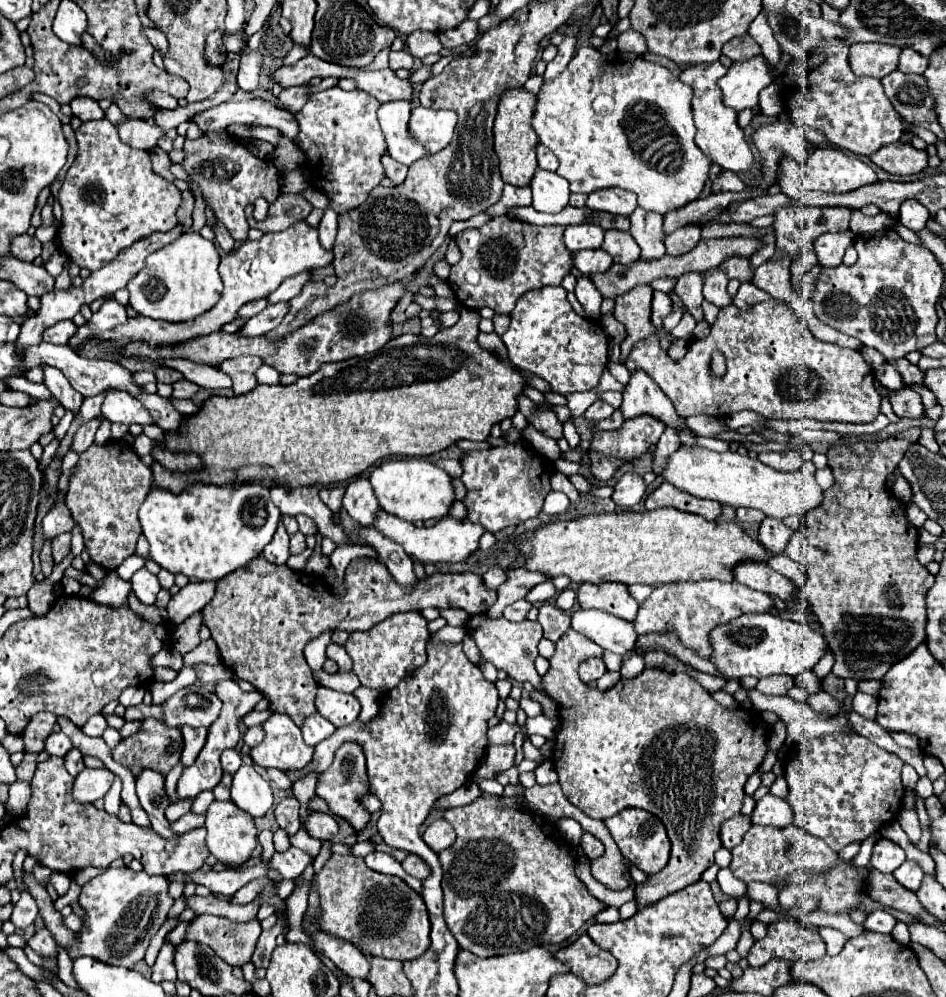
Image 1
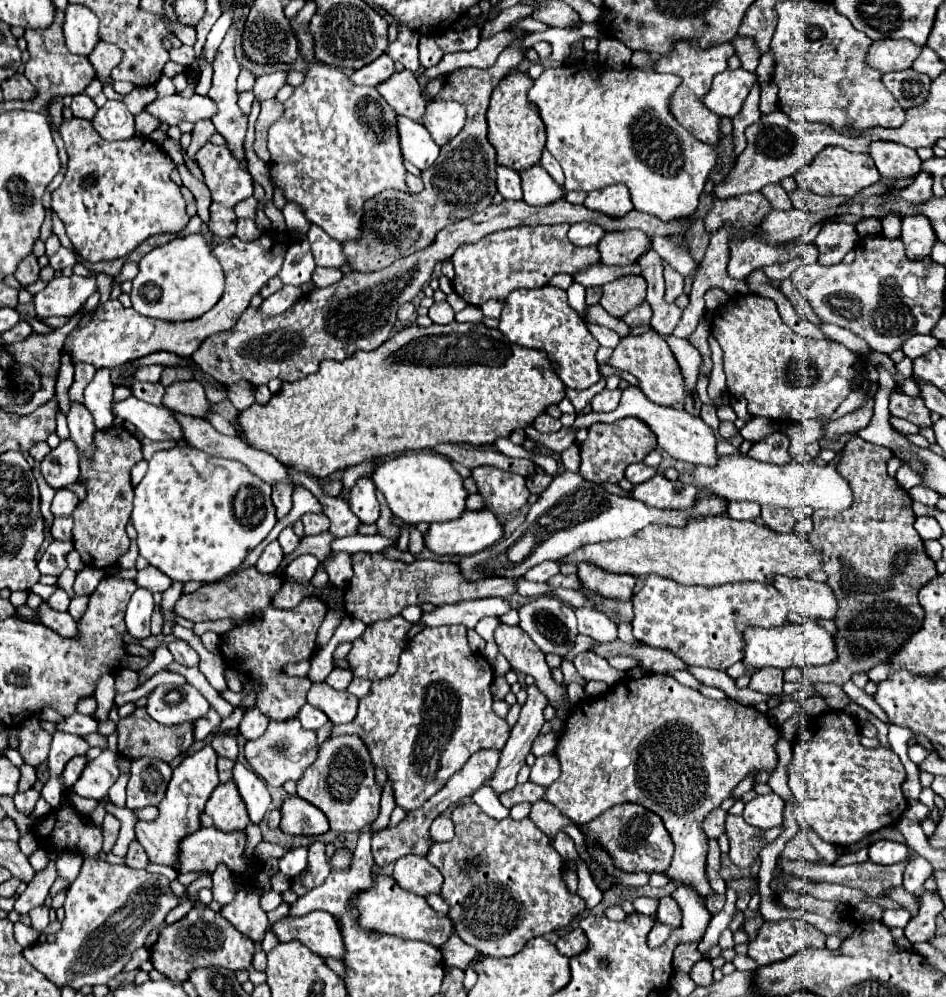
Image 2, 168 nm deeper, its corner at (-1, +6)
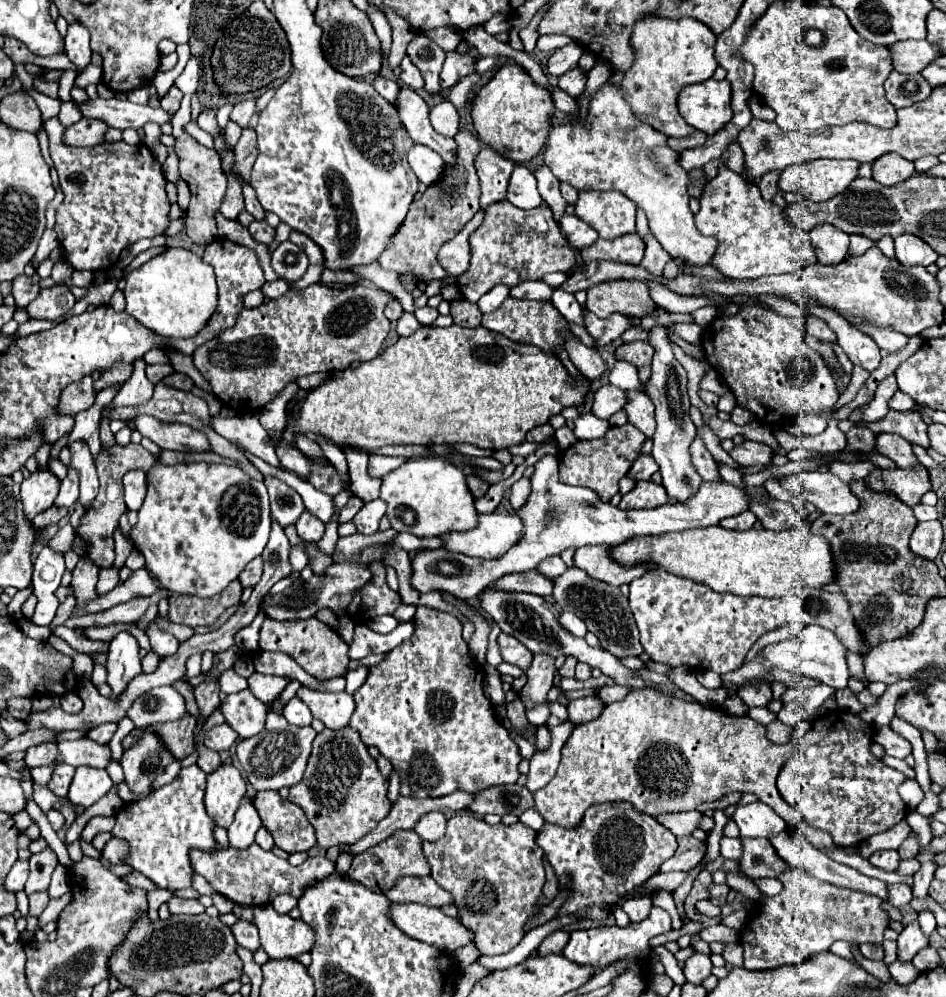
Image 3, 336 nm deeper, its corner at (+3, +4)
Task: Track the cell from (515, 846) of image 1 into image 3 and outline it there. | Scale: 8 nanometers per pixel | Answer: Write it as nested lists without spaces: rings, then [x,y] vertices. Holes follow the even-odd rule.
[[[458,812],[446,824],[444,838],[422,842],[432,878],[452,892],[460,920],[474,930],[476,948],[482,954],[506,954],[524,936],[524,924],[534,916],[546,882],[542,850],[536,846],[536,832],[522,822],[512,826],[490,826],[466,812]]]

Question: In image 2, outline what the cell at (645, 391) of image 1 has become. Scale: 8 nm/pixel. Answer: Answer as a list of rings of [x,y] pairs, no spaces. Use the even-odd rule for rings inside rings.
[[[630,384],[628,388],[622,390],[620,406],[614,412],[608,412],[604,416],[596,416],[596,412],[580,414],[580,416],[576,416],[574,426],[576,428],[582,428],[582,426],[588,428],[594,422],[616,422],[616,420],[622,420],[622,418],[628,418],[628,416],[636,416],[636,418],[644,420],[652,428],[652,432],[656,434],[658,446],[662,450],[666,450],[672,458],[684,460],[684,462],[690,462],[690,464],[704,464],[704,466],[716,464],[716,436],[714,436],[714,430],[700,416],[692,416],[692,414],[680,412],[676,408],[652,404],[644,396],[644,392],[640,392],[640,388],[634,386],[634,384]]]

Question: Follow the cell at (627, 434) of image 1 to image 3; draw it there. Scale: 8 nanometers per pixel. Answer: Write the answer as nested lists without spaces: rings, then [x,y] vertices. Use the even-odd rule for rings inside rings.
[[[630,422],[624,426],[612,426],[602,440],[576,440],[558,456],[560,482],[572,486],[586,486],[594,490],[602,502],[608,502],[618,492],[618,480],[628,474],[632,462],[640,456],[644,440],[646,436]]]

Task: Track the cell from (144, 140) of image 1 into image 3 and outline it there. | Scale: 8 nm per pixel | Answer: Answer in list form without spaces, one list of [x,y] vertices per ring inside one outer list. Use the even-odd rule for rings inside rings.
[[[82,118],[74,126],[64,130],[64,144],[66,146],[96,146],[102,142],[108,126],[104,122]]]

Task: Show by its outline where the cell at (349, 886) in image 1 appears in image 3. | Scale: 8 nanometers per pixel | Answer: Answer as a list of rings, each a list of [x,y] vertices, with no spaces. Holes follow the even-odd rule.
[[[392,904],[390,916],[394,924],[410,938],[436,946],[444,954],[452,954],[474,942],[472,930],[458,918],[446,916],[440,908],[420,904]]]

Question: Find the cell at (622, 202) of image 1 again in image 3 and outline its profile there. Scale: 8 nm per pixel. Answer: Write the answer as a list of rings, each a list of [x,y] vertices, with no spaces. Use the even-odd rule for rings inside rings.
[[[580,192],[574,208],[578,218],[594,226],[604,240],[636,232],[636,204],[620,192]]]

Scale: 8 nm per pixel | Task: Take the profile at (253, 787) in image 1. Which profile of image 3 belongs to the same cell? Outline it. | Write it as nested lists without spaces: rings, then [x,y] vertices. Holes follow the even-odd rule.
[[[244,798],[232,826],[228,828],[230,846],[236,850],[246,850],[248,846],[252,846],[258,828],[260,828],[260,816],[256,814],[250,798]]]

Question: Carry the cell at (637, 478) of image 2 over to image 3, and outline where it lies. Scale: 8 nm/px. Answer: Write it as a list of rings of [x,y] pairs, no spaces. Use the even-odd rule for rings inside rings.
[[[640,454],[640,456],[636,458],[636,462],[632,464],[628,476],[634,478],[634,480],[650,480],[650,476],[652,476],[656,470],[658,470],[656,460],[654,460],[652,456],[648,456],[648,454]]]

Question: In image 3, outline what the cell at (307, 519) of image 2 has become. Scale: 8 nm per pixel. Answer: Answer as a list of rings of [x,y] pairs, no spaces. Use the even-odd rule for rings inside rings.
[[[304,512],[298,518],[296,530],[298,530],[298,536],[306,542],[318,542],[324,536],[324,524],[320,520],[312,518],[312,514],[308,514],[308,512]]]

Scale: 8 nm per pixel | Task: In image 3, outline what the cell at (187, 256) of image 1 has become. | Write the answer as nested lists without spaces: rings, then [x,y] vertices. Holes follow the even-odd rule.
[[[168,248],[164,254],[148,260],[126,276],[126,312],[142,326],[164,338],[192,338],[216,310],[214,270],[194,252],[184,248]]]

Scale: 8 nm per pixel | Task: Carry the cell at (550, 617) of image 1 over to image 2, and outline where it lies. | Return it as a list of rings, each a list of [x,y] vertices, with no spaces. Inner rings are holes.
[[[538,596],[520,608],[520,626],[542,652],[564,656],[578,634],[572,606],[556,596]]]

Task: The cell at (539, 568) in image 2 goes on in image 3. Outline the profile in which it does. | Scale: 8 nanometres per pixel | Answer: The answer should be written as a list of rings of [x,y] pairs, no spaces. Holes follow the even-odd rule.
[[[550,556],[550,558],[544,558],[544,560],[540,562],[538,570],[540,570],[542,574],[546,574],[548,578],[558,578],[558,576],[566,570],[566,564],[562,562],[560,556]]]

